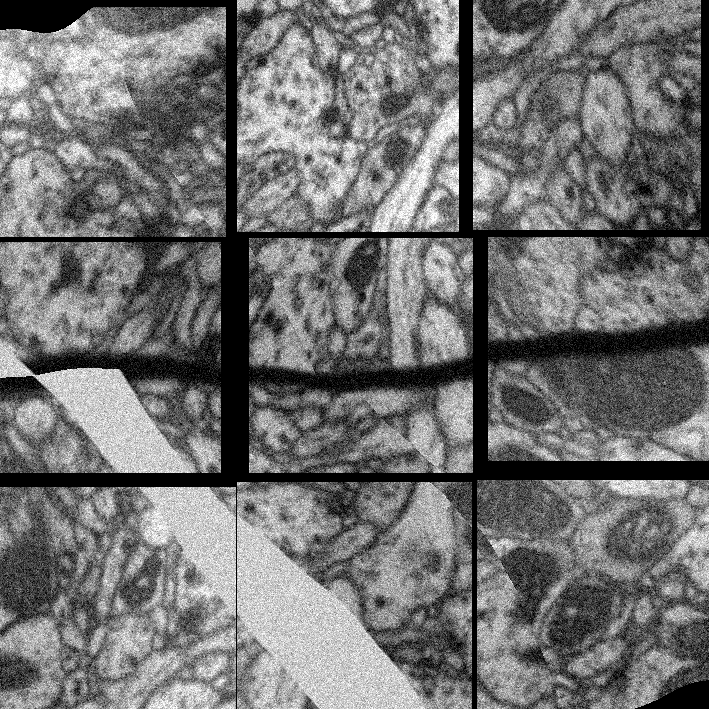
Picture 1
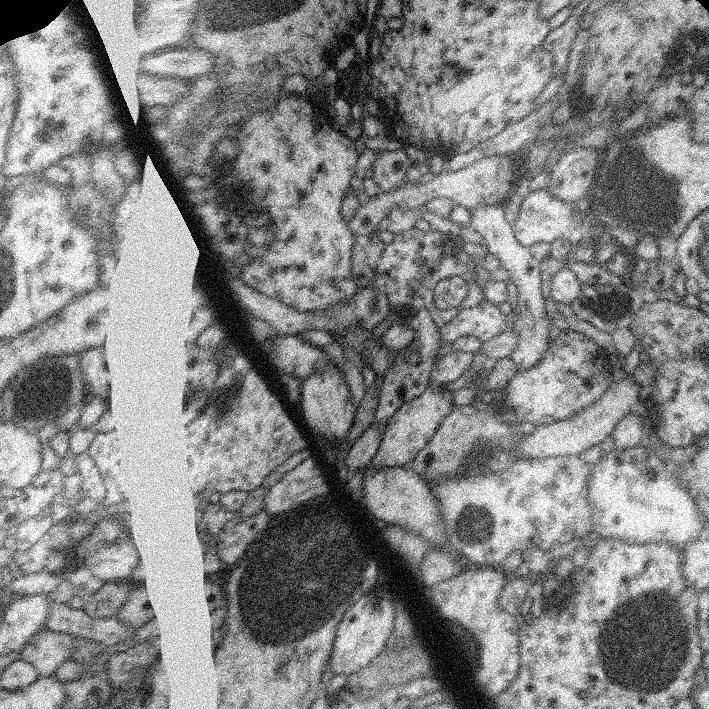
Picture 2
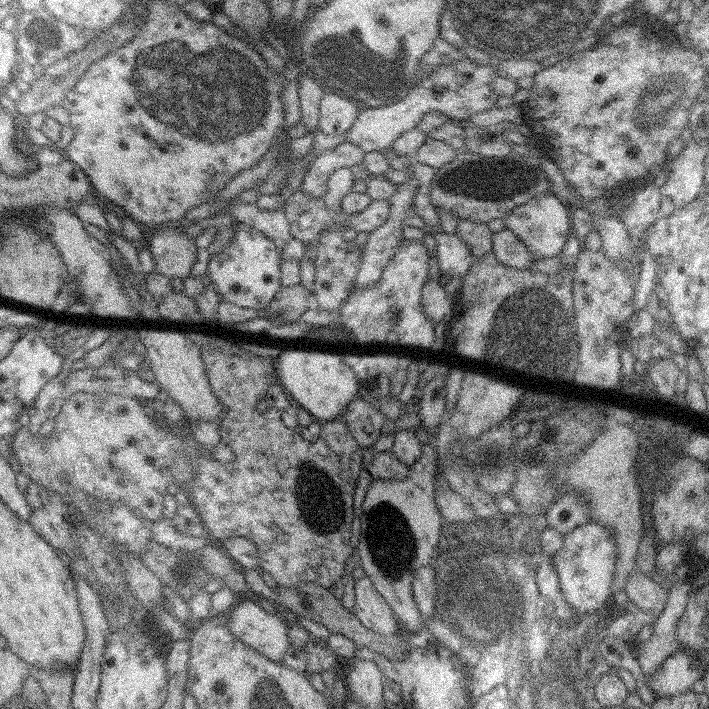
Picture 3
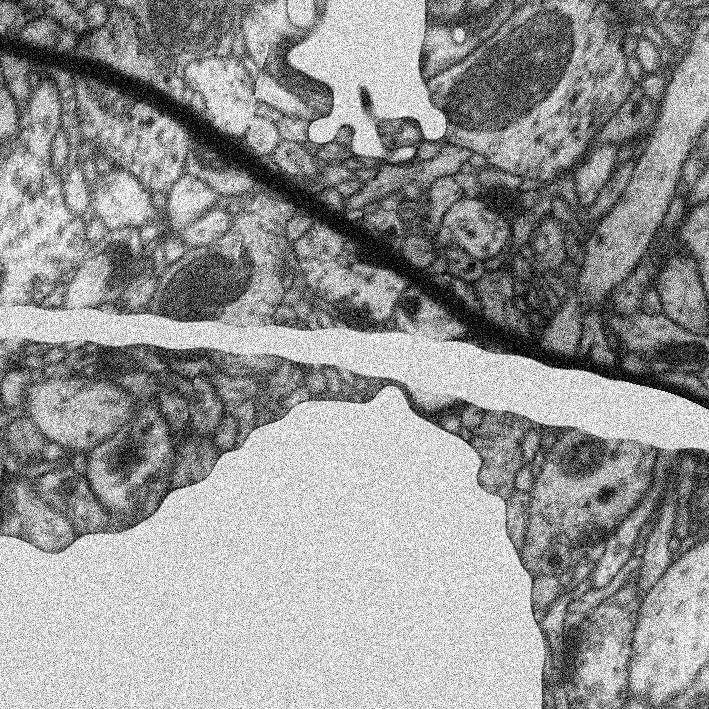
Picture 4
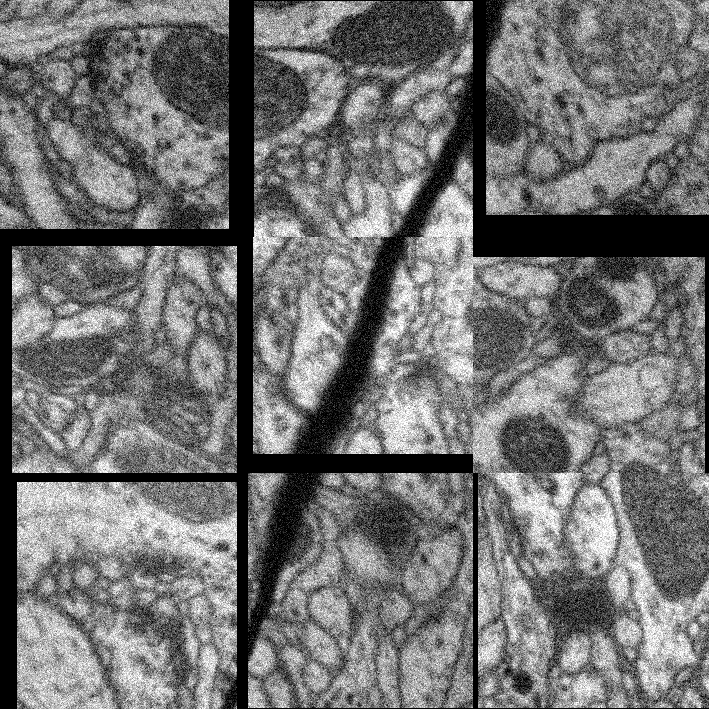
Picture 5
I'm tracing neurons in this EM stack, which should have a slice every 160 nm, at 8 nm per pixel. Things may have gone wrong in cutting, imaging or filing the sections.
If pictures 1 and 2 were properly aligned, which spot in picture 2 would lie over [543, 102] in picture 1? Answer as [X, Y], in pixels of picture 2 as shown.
[47, 391]

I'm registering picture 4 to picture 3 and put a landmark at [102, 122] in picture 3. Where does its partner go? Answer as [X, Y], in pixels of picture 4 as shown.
[598, 65]

